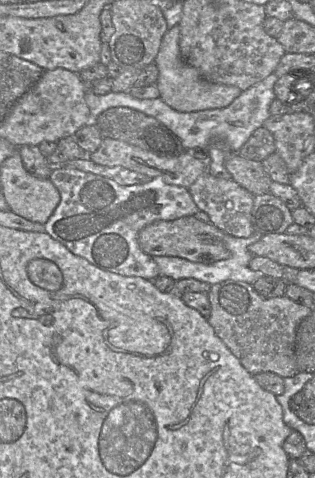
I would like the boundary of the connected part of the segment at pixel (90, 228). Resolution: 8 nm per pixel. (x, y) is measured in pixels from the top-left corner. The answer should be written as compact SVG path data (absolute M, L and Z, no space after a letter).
M62 165L54 167L49 180L59 191L60 202L44 224L45 232L73 254L85 258L103 270L123 276L136 276L153 281L160 275L153 257L144 253L138 243L138 234L145 226L156 221L194 216L199 211L187 188L169 184L159 177L143 184L120 185L112 179Z

